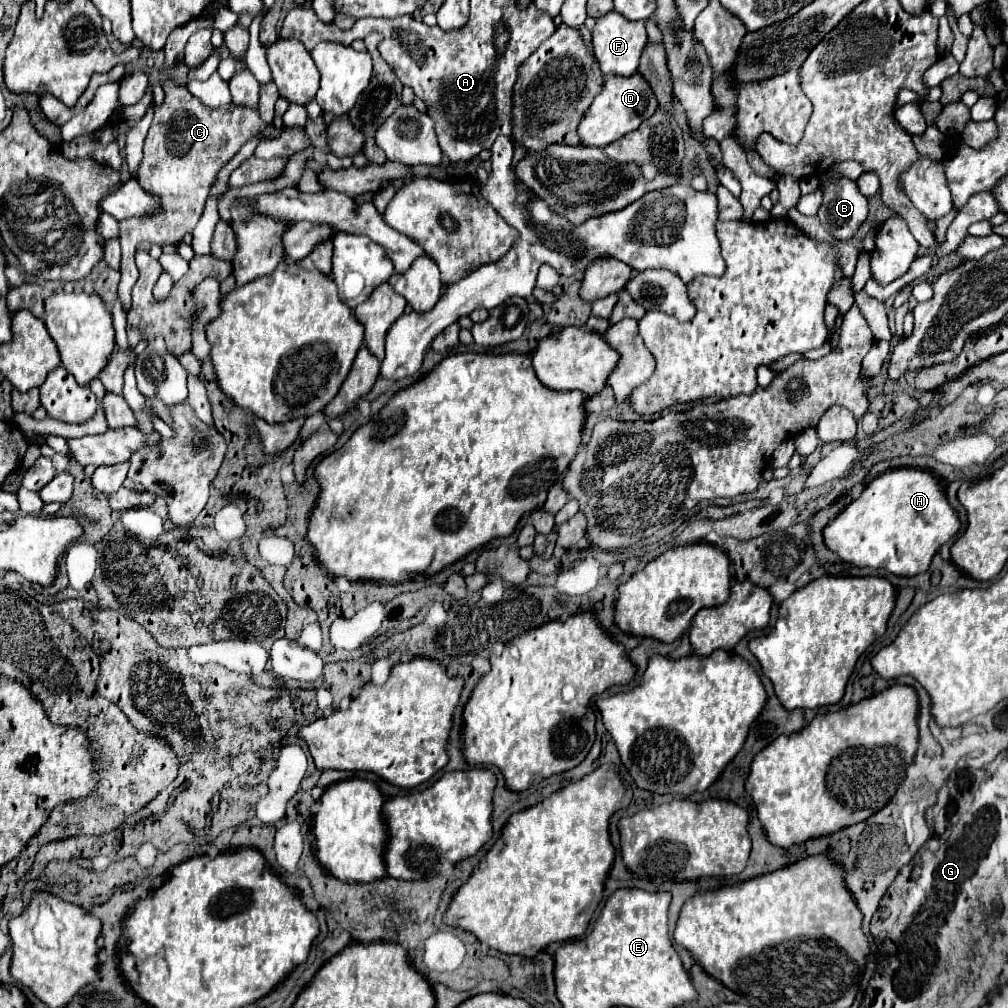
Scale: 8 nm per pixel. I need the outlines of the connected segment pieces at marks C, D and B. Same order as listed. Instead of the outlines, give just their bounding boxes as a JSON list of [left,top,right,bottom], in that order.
[[118,80,282,312],[578,76,658,146],[818,170,868,240]]

